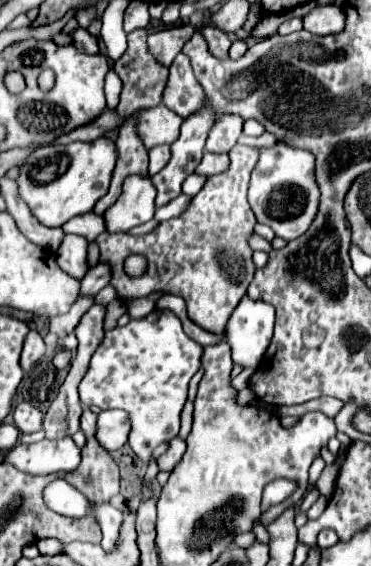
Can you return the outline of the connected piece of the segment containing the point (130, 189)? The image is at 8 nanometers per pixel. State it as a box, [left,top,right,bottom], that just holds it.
[103,177,155,233]

